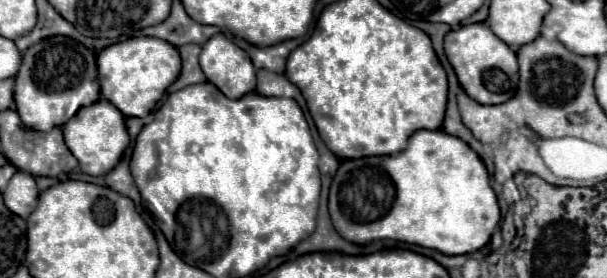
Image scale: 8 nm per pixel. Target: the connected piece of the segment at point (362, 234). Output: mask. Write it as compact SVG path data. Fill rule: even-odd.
M421 129L413 133L407 149L399 155L345 159L333 177L329 191L329 213L335 231L351 243L367 245L377 239L393 239L435 249L445 255L465 255L481 249L489 243L501 219L497 195L491 189L489 173L481 157L465 141L439 129Z

